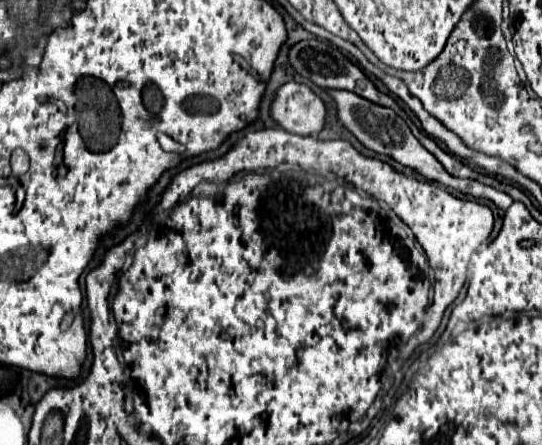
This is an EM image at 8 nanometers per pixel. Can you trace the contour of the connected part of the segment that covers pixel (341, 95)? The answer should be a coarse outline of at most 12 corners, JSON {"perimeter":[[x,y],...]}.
{"perimeter":[[330,92],[340,122],[376,154],[506,210],[514,200],[450,176],[390,108]]}

